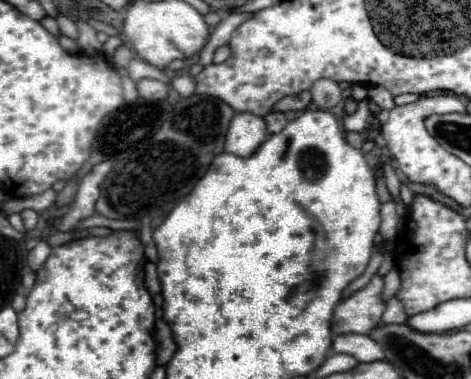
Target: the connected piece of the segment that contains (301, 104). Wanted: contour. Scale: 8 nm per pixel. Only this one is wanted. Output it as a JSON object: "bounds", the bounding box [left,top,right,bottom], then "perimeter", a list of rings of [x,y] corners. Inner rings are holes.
{"bounds":[271,91,309,111],"perimeter":[[[303,91],[303,93],[297,93],[297,95],[289,95],[281,101],[277,101],[273,105],[271,111],[303,111],[309,107],[309,91]]]}

